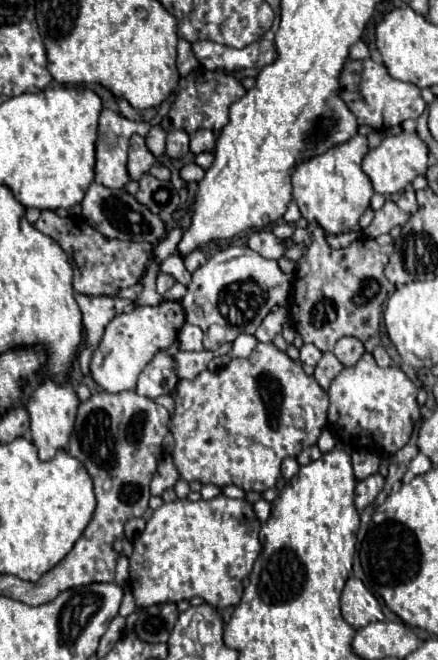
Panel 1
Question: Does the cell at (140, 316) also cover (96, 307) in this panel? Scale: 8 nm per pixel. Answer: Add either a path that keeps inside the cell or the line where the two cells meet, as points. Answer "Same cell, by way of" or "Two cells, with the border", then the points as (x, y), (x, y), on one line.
Two cells, with the border (90, 375), (89, 365), (93, 351), (101, 342), (105, 327), (109, 324), (109, 321), (119, 315), (119, 313), (126, 313), (136, 306)

